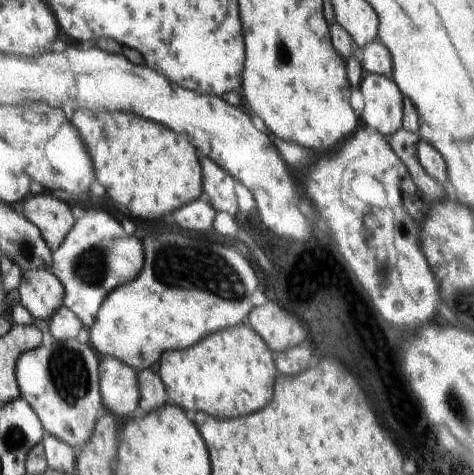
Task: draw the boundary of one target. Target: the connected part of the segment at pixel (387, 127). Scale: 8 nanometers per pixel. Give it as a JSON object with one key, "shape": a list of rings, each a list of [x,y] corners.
{"shape":[[[370,73],[359,88],[363,96],[363,126],[378,130],[384,137],[403,128],[404,95],[392,79]]]}

